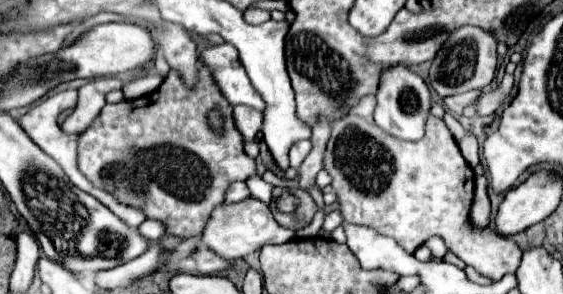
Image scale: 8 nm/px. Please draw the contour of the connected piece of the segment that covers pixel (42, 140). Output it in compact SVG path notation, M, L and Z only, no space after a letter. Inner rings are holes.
M68 89L44 98L19 120L19 126L27 132L27 136L57 164L67 170L77 170L75 152L71 152L71 142L77 142L77 134L67 136L61 132L57 124L57 114L65 108L75 106L78 100L77 90ZM55 146L55 150L49 150Z

